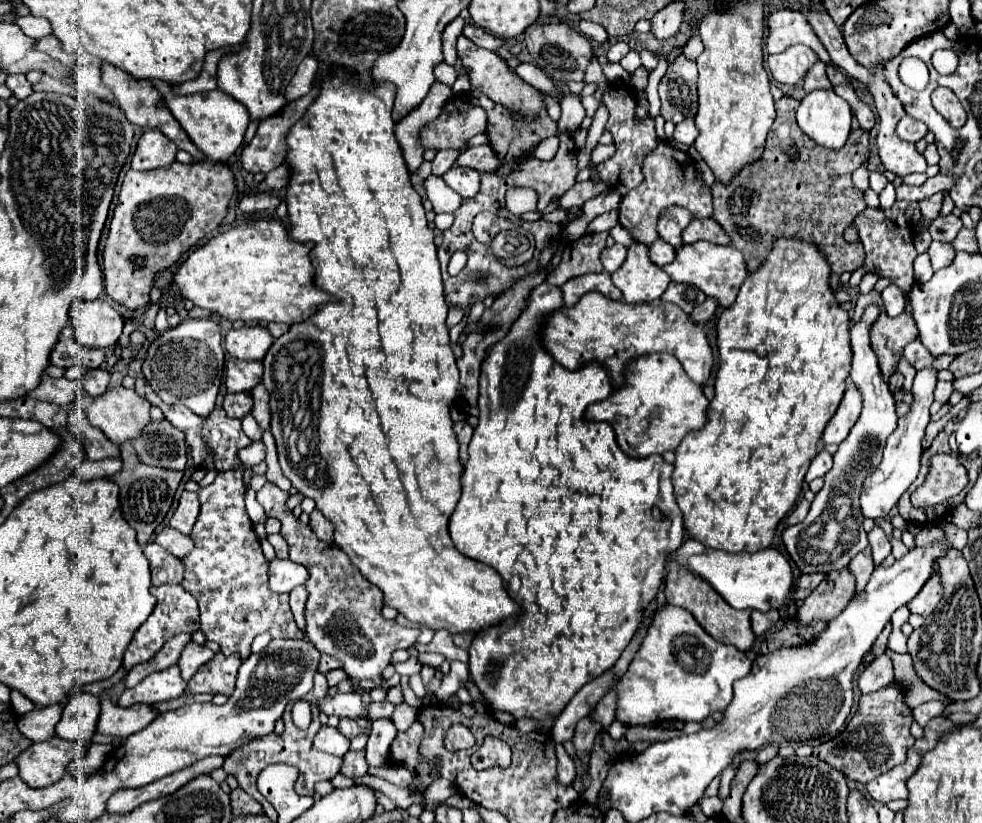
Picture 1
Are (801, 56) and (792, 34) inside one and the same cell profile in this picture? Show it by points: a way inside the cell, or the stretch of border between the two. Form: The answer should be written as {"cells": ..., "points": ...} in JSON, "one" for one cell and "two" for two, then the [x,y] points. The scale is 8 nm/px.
{"cells":"two","points":[[769,55],[781,54],[789,47],[801,44],[812,49],[813,53],[820,57],[821,63]]}

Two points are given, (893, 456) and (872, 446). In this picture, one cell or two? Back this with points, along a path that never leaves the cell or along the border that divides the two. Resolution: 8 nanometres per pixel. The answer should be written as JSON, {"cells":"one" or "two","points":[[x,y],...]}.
{"cells":"two","points":[[860,501],[861,487],[864,487],[865,479],[872,475],[873,471],[880,465],[885,443],[887,443],[889,435],[896,430],[899,419]]}

